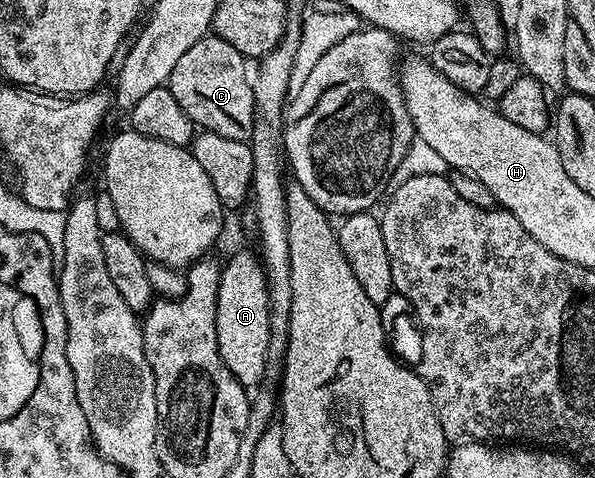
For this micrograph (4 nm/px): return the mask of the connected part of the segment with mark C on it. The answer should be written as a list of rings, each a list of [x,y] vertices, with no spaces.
[[[214,33],[204,34],[196,38],[193,49],[173,65],[173,73],[167,78],[166,87],[171,90],[173,97],[177,97],[177,105],[185,109],[196,128],[213,133],[221,133],[221,137],[233,137],[244,141],[250,140],[255,128],[255,98],[251,88],[252,76],[249,74],[248,60],[229,41]]]

